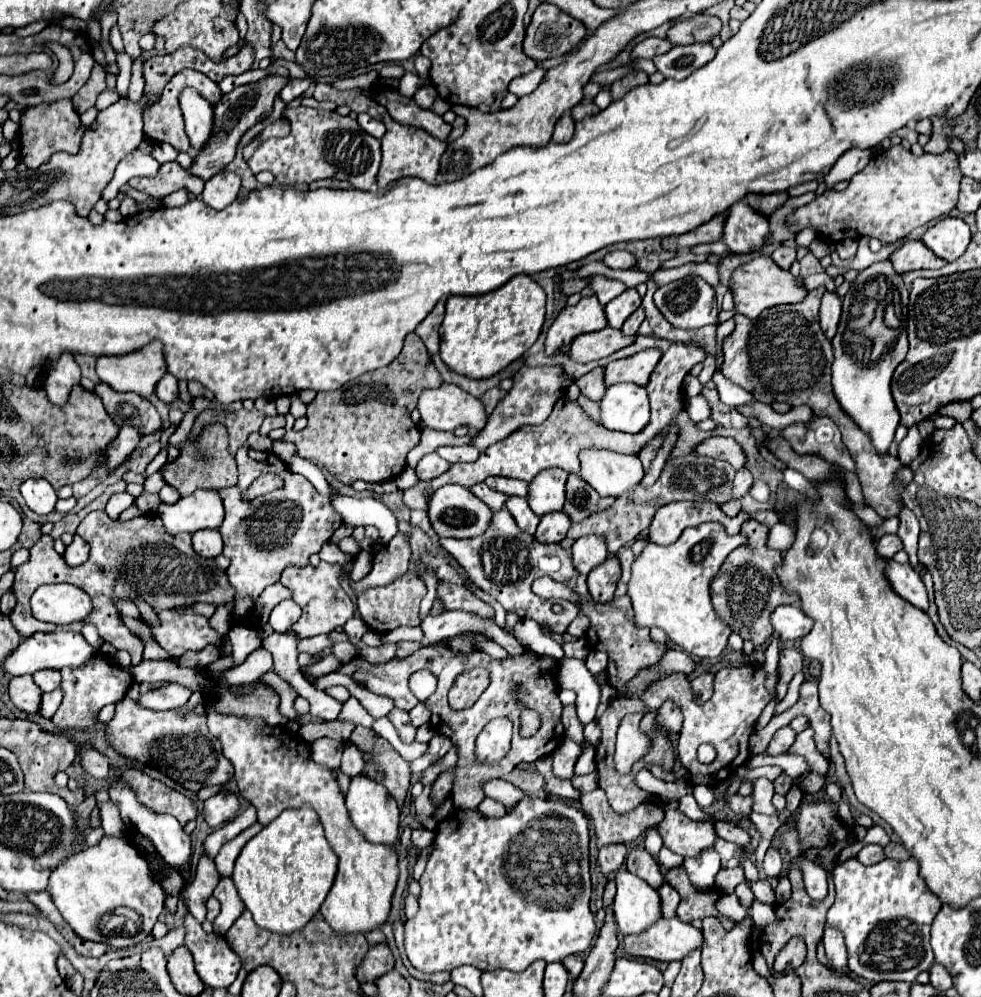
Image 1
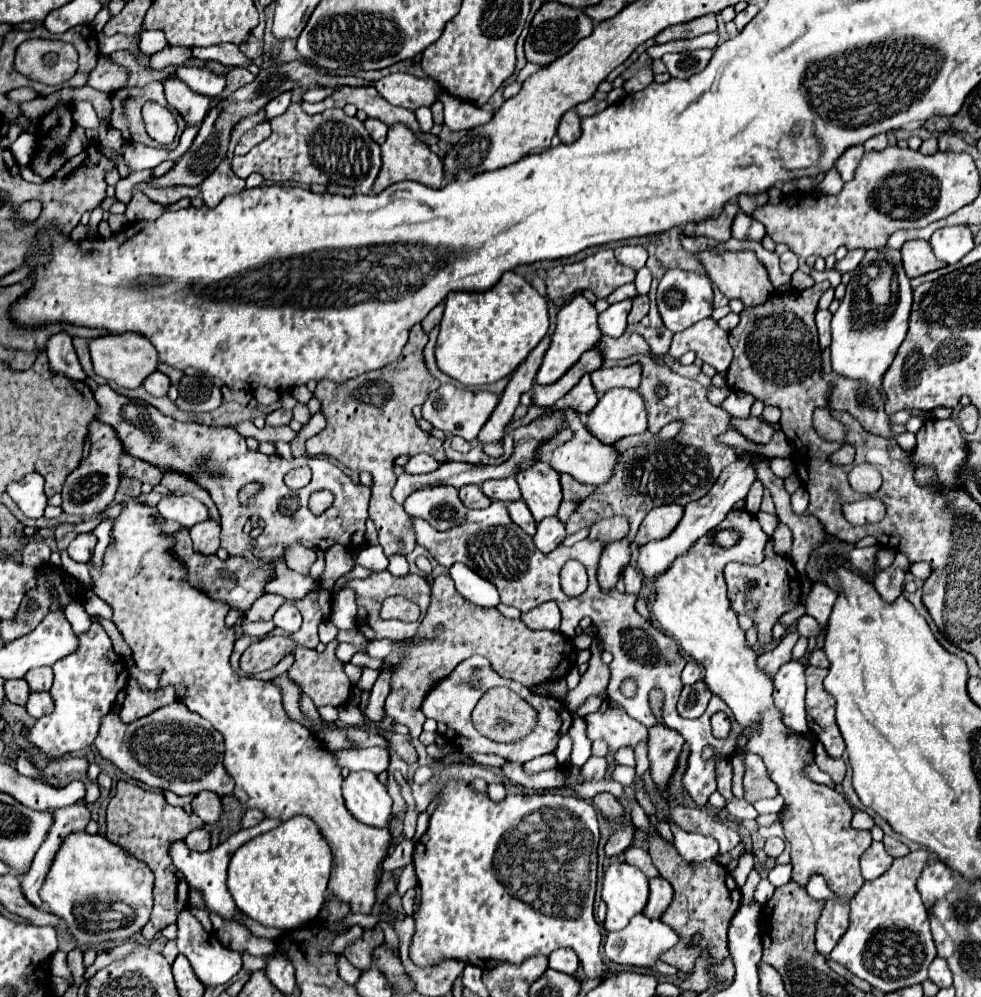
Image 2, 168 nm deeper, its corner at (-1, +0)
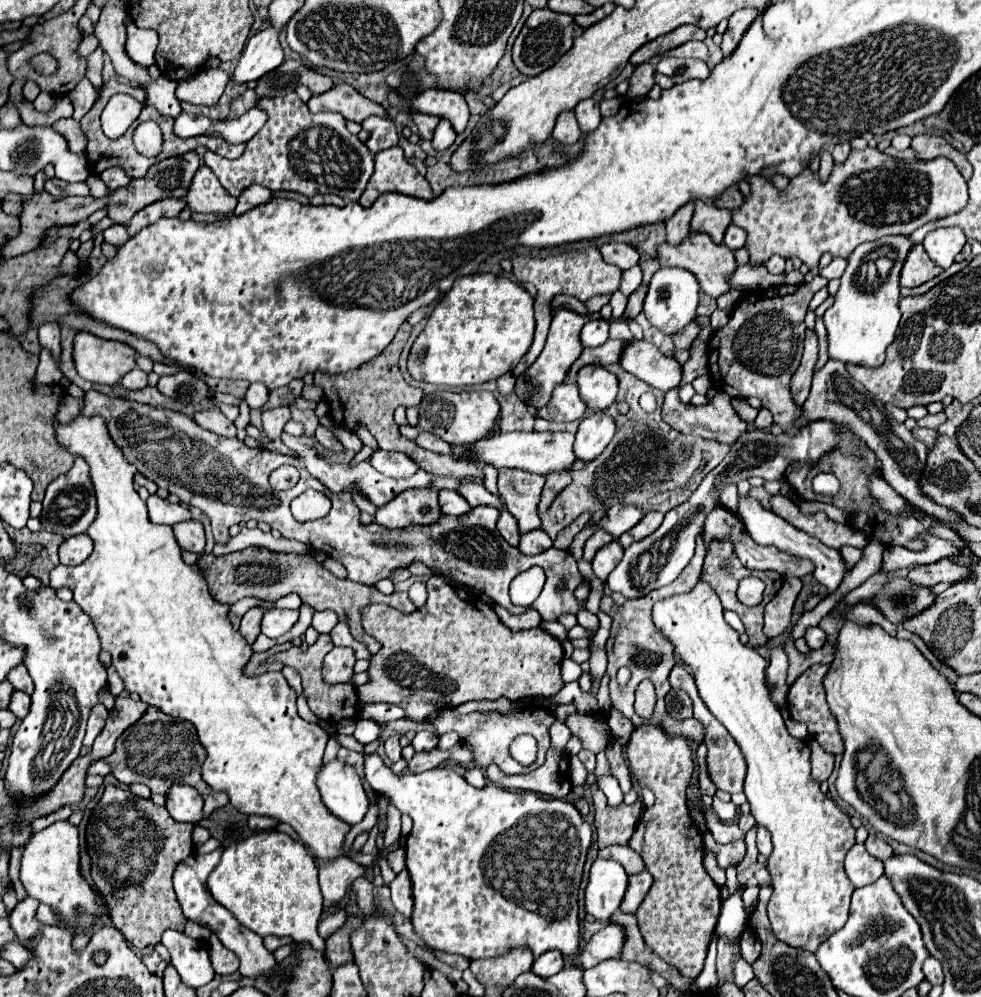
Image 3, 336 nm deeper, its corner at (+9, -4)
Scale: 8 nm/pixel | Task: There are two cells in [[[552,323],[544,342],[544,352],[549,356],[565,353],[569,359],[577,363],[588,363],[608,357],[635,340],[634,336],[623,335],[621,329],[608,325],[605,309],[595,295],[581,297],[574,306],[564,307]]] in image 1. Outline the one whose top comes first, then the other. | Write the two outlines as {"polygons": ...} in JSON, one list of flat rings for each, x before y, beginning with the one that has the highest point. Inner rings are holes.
{"polygons":[[[584,296,574,306,564,307,548,329,546,355,566,354,575,337,603,330,608,325,605,309,597,296]],[[607,325,603,330,579,335,568,346,567,357,574,362,588,363,605,358,634,343,634,336,623,335,621,329]]]}

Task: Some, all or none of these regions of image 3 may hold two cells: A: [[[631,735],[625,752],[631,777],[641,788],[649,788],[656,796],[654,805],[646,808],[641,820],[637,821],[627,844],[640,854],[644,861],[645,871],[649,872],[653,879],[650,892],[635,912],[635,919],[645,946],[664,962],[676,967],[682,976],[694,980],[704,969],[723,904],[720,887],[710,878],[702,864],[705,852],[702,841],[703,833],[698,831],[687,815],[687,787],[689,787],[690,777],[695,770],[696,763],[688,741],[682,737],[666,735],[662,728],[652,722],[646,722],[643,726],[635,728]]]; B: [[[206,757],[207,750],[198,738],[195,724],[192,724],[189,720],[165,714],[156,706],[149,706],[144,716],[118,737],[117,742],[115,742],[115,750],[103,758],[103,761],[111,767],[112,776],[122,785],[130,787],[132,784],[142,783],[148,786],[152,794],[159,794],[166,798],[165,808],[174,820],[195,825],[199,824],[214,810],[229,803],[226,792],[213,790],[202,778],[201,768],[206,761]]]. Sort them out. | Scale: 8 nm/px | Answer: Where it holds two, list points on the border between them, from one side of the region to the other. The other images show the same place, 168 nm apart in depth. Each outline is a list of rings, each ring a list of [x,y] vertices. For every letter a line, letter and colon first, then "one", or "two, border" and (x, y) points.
A: one
B: two, border (166, 796), (166, 793), (176, 783), (193, 787), (203, 799), (202, 810), (205, 816)

